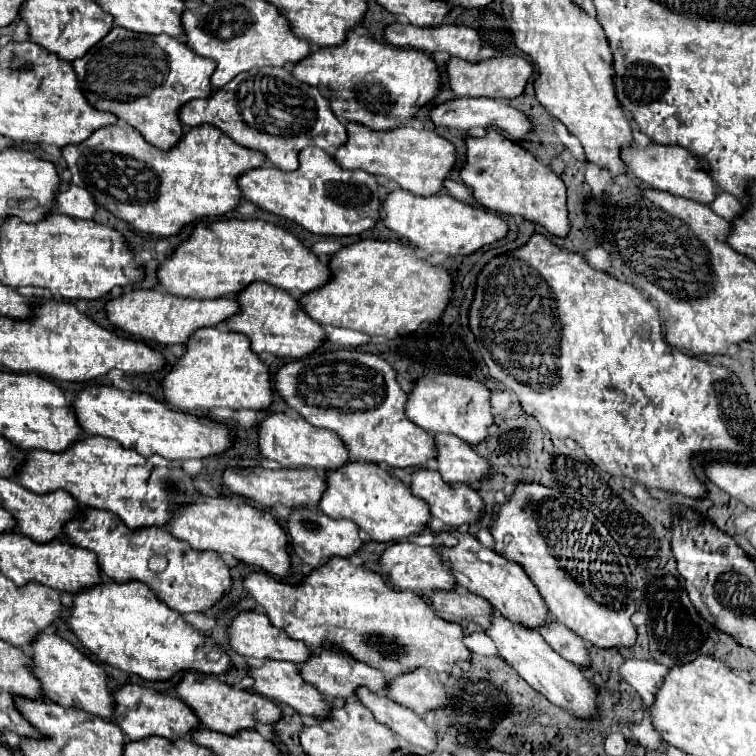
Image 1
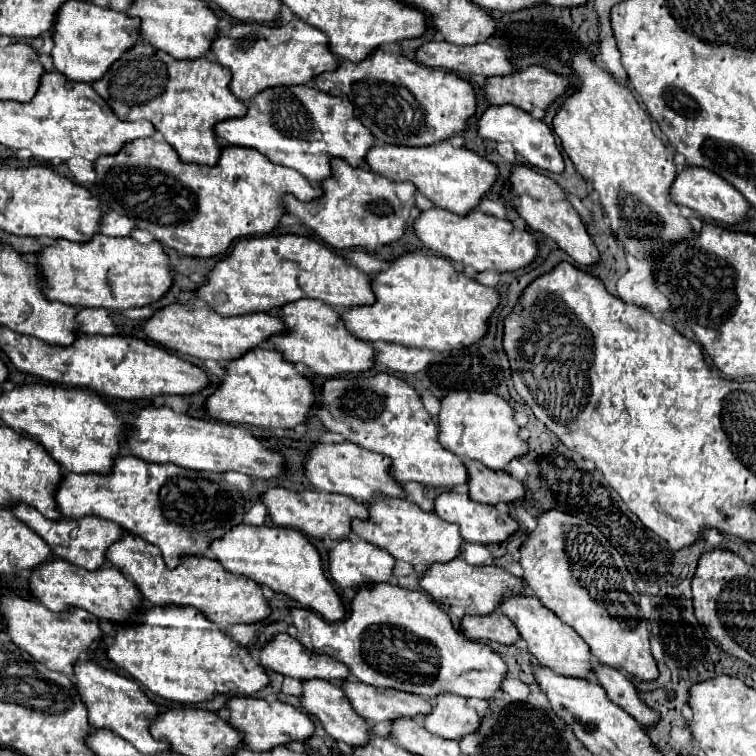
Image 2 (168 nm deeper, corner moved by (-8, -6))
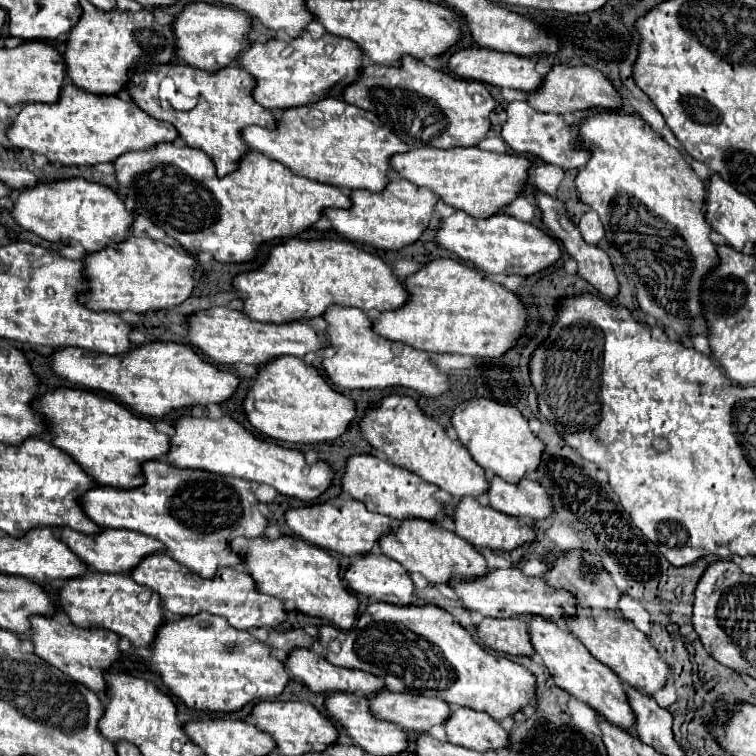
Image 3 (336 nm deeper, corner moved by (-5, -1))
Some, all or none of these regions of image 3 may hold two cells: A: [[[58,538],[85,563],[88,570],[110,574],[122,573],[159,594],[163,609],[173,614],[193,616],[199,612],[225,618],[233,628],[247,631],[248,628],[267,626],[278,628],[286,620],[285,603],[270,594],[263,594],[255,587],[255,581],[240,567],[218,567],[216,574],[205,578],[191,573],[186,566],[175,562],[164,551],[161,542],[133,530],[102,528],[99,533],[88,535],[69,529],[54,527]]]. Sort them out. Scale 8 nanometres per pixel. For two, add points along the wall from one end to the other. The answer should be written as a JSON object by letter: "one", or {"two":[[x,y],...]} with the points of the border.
{"A":{"two":[[163,551],[146,554],[125,573]]}}

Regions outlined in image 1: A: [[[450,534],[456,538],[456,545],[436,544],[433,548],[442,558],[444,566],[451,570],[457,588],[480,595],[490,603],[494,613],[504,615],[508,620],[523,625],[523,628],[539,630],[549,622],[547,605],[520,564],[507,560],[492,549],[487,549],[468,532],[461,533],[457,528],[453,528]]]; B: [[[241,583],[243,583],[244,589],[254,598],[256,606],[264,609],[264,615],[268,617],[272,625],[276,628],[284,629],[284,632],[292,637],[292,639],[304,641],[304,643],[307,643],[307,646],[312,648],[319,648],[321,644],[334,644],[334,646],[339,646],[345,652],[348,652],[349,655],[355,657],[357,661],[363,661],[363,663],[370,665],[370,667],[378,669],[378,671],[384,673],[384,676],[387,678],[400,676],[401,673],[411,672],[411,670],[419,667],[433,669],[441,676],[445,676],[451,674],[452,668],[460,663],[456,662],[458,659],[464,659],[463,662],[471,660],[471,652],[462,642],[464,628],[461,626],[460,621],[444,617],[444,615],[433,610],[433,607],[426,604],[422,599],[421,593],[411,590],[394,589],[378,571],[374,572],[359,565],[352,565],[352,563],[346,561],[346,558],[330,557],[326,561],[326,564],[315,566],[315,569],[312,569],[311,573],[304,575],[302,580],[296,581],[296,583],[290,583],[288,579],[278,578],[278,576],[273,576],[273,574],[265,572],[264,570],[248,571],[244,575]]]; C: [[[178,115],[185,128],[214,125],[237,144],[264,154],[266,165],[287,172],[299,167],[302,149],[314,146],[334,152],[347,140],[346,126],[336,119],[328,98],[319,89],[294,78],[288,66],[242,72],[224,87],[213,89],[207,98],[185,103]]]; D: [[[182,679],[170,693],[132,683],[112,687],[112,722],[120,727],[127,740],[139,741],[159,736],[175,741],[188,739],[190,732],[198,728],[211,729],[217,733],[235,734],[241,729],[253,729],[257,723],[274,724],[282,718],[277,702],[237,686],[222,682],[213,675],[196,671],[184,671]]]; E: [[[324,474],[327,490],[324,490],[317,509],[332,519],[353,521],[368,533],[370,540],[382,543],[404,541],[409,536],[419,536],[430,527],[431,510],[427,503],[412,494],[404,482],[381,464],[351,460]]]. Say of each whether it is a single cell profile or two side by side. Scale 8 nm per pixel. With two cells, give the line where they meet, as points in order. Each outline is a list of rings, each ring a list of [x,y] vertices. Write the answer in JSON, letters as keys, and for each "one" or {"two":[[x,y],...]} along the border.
{"A":"one","B":"one","C":"one","D":{"two":[[171,692],[192,711],[201,727]]},"E":"one"}

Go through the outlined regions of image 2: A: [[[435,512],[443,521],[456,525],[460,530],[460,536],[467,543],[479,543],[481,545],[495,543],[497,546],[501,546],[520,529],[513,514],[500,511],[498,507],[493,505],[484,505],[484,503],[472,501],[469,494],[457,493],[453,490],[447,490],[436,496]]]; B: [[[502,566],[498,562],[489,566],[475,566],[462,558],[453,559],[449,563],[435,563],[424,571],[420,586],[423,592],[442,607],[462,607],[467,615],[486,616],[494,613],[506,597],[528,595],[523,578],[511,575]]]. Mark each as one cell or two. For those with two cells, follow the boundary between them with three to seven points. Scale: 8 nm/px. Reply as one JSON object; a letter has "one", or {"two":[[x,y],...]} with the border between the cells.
{"A":"one","B":"one"}

